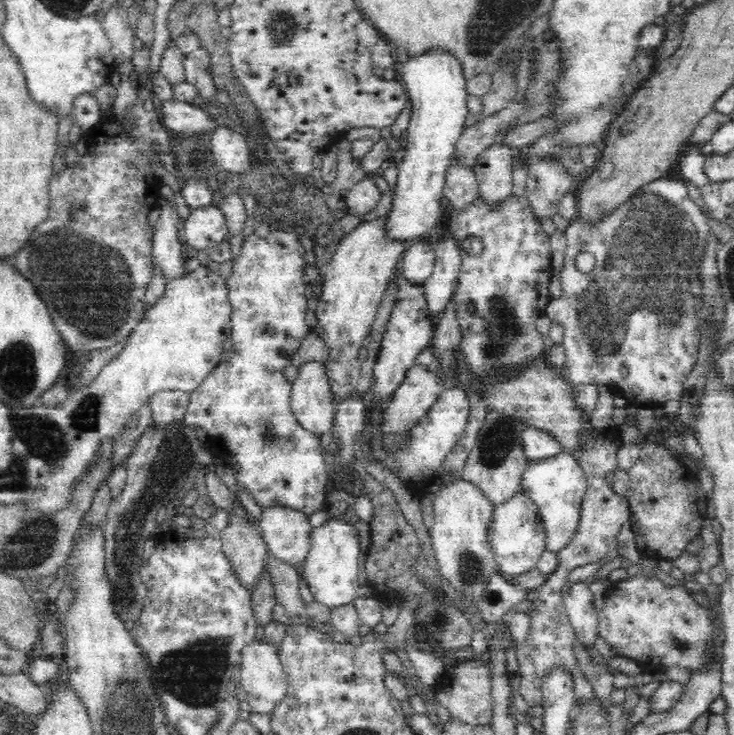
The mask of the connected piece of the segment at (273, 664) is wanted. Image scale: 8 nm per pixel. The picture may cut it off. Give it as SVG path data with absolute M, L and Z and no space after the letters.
M256 641L246 648L241 666L240 683L248 693L250 714L260 718L270 718L280 708L287 694L286 674L279 660L279 652L272 649L266 642Z

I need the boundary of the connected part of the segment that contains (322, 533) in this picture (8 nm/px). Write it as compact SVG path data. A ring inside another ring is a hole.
M330 517L326 525L315 528L309 538L309 547L303 560L302 577L308 584L310 596L316 604L322 604L331 610L341 608L356 596L361 586L358 554L360 545L356 529L347 522Z

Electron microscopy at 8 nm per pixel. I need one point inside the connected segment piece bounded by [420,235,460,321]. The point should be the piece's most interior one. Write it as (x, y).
(437, 288)

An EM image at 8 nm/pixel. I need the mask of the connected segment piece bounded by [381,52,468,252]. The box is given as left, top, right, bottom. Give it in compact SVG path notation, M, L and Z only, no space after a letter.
M430 52L429 55L422 56L421 59L416 60L408 60L404 64L404 75L403 78L406 82L406 91L408 98L411 101L411 111L408 119L408 135L405 137L407 143L404 143L404 158L402 162L400 162L400 166L398 166L398 177L396 178L395 190L393 192L392 198L392 206L390 206L390 210L388 210L388 214L384 217L381 222L381 237L382 240L385 240L387 244L399 244L402 246L402 252L405 250L404 246L410 246L414 240L418 240L418 238L429 238L433 229L437 227L437 225L441 222L442 219L442 200L443 192L445 191L445 184L447 183L447 174L449 169L451 168L451 157L452 151L454 150L455 142L458 140L458 136L462 133L463 128L465 127L465 118L467 115L467 107L466 107L466 97L468 93L466 92L465 82L462 78L462 73L460 70L460 65L453 59L450 58L446 54L442 54L441 52Z

